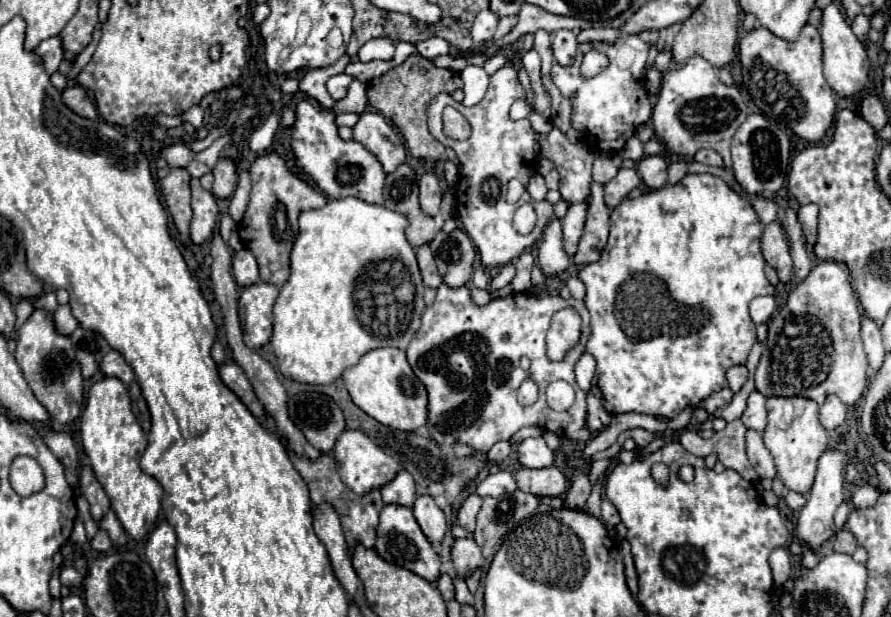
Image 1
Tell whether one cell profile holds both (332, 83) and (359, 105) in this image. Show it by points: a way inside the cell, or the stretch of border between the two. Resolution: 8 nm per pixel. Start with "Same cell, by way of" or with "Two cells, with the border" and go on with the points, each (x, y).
Two cells, with the border (336, 101), (345, 98), (348, 92), (348, 87), (352, 82), (352, 79)

